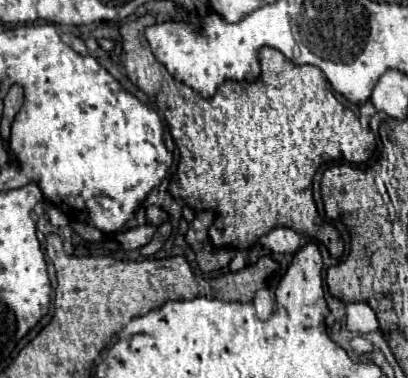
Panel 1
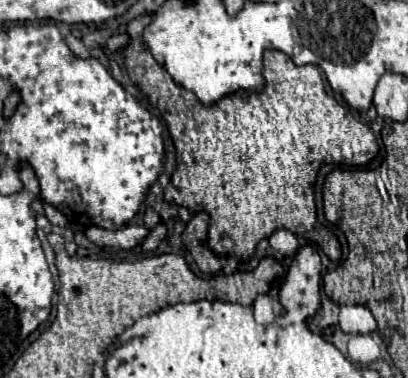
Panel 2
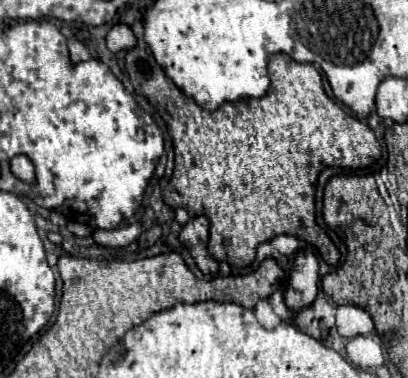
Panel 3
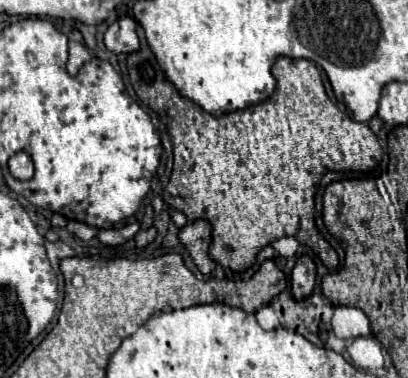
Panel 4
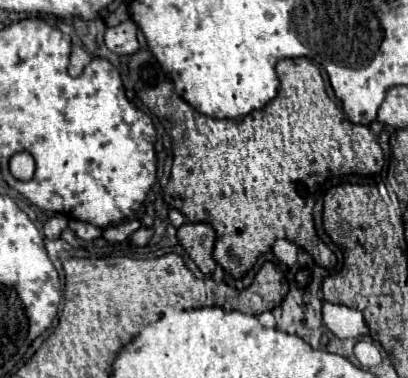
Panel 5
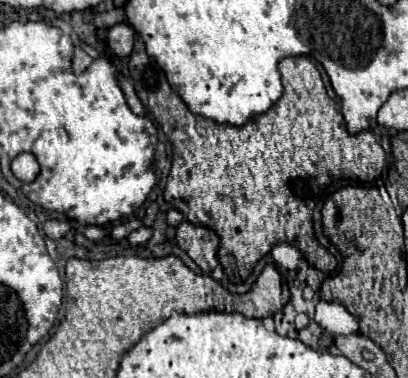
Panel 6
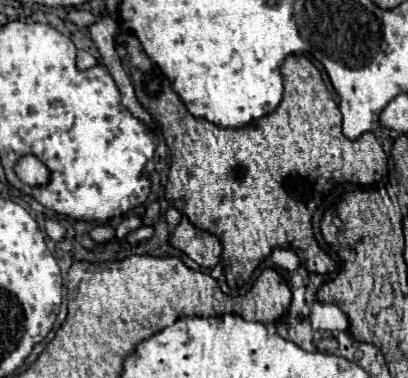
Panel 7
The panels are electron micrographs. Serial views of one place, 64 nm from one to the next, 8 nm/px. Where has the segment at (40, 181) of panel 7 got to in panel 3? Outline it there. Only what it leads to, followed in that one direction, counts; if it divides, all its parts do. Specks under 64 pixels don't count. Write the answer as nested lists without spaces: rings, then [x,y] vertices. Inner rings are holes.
[[[20,154],[10,162],[11,172],[21,181],[32,184],[34,182],[34,164],[28,160],[28,156]]]

